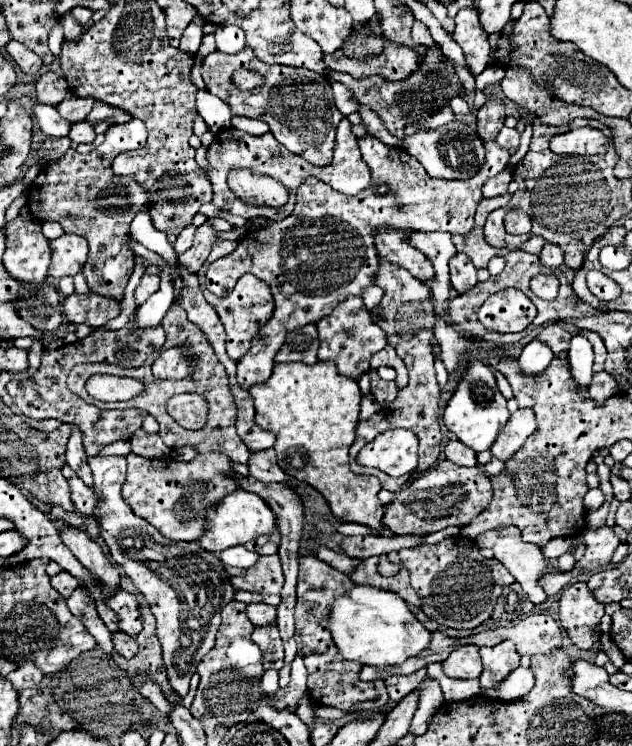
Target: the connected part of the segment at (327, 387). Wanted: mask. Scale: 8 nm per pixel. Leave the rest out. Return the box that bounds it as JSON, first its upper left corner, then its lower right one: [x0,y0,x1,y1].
[251,364,383,532]

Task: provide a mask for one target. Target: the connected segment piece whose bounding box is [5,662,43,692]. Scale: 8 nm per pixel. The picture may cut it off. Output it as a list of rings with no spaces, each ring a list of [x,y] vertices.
[[[25,662],[23,666],[17,668],[17,672],[13,674],[7,674],[5,680],[9,680],[17,692],[25,690],[25,688],[31,688],[31,686],[37,686],[41,680],[43,680],[43,672],[37,670],[31,662]]]

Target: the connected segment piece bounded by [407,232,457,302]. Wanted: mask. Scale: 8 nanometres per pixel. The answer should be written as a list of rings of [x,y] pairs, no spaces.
[[[409,232],[409,244],[421,250],[435,268],[431,294],[437,302],[449,300],[449,260],[457,254],[449,232]]]

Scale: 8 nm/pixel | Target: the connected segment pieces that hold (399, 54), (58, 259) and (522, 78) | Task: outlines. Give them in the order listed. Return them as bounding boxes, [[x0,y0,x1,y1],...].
[[323,16,419,80],[49,234,87,280],[501,68,587,126]]

